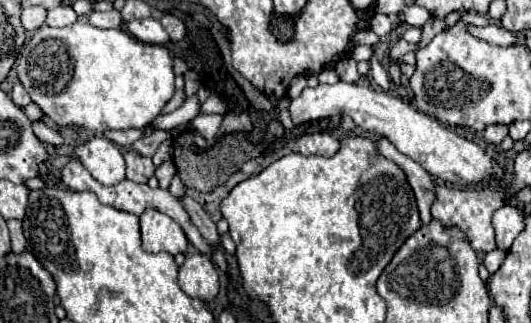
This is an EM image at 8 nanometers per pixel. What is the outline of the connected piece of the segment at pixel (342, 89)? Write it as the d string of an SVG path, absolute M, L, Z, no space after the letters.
M336 83L336 85L318 85L318 87L306 87L300 97L292 99L290 103L290 115L294 125L316 121L316 119L328 119L334 115L348 115L354 119L356 127L362 131L370 131L374 135L386 137L392 141L392 145L414 159L418 165L422 165L430 175L446 181L446 183L458 183L458 185L474 185L476 181L484 179L500 179L500 169L492 163L492 159L486 155L484 149L480 149L476 143L460 137L458 133L450 131L446 125L442 125L438 119L428 117L426 113L414 109L412 105L404 103L400 97L392 97L386 91L374 91L370 87L354 85L354 83Z

